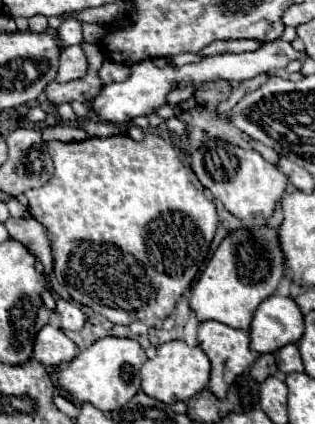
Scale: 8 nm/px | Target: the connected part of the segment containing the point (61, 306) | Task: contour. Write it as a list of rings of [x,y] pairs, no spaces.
[[[59,299],[57,301],[57,311],[55,311],[61,319],[61,329],[69,329],[69,331],[79,331],[85,321],[87,321],[87,315],[75,307],[73,303],[65,301],[65,299]]]

